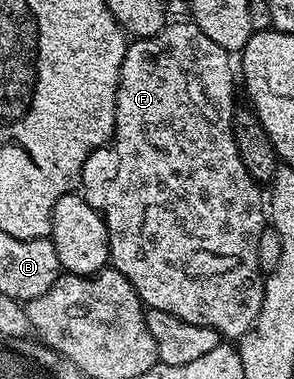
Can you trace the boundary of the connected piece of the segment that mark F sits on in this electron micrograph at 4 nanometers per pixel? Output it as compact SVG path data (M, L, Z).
M177 19L173 22L166 24L165 28L160 29L155 36L134 40L132 44L126 48L123 67L121 68L121 74L119 75L117 106L115 107L115 127L113 128L115 134L115 146L117 145L117 171L115 173L115 180L109 182L105 187L105 202L103 202L102 205L99 205L99 212L101 216L105 218L105 226L109 232L109 259L112 268L117 269L128 279L131 283L131 287L139 294L139 296L141 296L142 305L151 309L158 309L159 311L167 311L167 315L175 315L179 319L183 319L187 323L195 323L199 327L211 327L221 336L222 339L240 339L243 334L248 333L249 330L252 329L254 323L257 322L259 311L263 307L263 291L265 290L265 283L261 268L257 266L257 248L259 247L259 235L267 228L267 205L263 200L263 197L261 201L262 186L258 184L258 182L253 181L251 175L247 175L247 171L243 167L243 159L235 147L232 124L227 123L227 113L225 117L225 59L227 59L227 52L223 47L219 47L214 40L209 39L192 20Z

